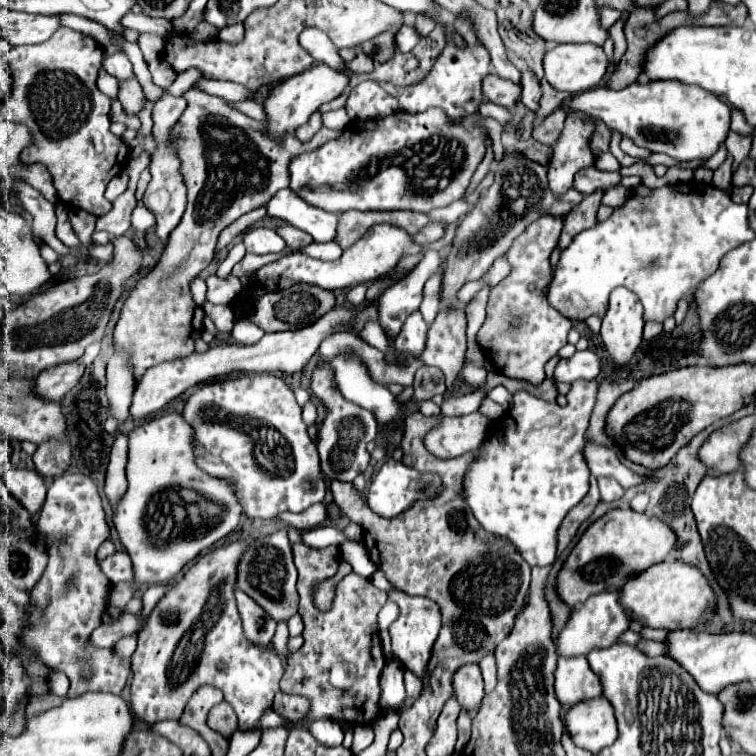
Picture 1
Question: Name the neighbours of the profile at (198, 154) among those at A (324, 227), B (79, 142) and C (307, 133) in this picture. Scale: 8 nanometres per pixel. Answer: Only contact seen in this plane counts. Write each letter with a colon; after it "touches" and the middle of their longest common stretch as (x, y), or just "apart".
A: touches (275, 193)
B: apart
C: touches (306, 141)

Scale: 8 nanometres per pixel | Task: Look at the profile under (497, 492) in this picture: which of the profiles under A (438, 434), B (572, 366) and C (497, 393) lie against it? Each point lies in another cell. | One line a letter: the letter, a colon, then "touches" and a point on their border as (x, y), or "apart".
A: touches (486, 436)
B: touches (582, 379)
C: touches (511, 403)

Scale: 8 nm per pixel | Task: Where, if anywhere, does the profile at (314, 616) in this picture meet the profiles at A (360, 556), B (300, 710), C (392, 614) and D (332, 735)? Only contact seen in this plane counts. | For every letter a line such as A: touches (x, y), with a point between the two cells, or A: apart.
A: touches (360, 575)
B: touches (300, 695)
C: touches (378, 614)
D: touches (321, 719)

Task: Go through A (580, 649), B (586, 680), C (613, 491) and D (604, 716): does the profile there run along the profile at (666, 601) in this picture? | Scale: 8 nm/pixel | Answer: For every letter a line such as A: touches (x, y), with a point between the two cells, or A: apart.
A: touches (622, 606)
B: apart
C: apart
D: apart

